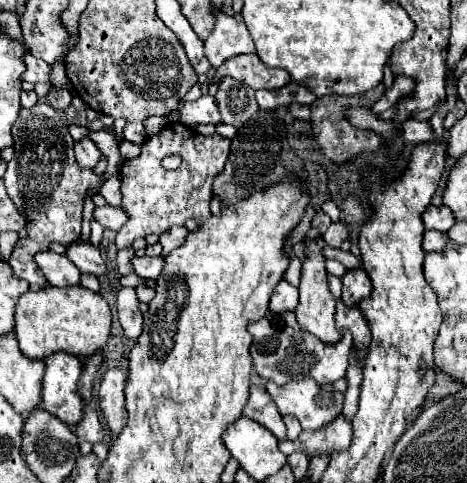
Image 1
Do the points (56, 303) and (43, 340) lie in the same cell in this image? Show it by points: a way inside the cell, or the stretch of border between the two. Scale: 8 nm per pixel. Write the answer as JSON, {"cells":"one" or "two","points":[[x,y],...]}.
{"cells":"one","points":[[40,339]]}

